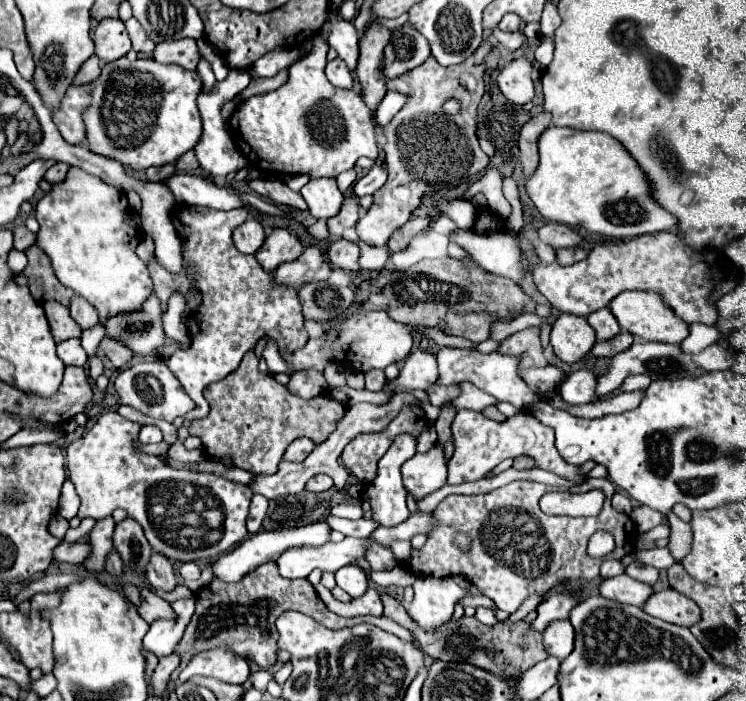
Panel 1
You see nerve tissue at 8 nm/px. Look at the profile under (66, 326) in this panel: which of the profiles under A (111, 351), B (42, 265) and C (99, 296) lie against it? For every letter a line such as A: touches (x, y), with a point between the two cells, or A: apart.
A: apart
B: touches (56, 301)
C: apart

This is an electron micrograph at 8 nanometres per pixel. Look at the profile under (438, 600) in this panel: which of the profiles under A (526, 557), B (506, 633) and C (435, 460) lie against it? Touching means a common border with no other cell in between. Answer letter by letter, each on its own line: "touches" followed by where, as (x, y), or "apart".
A: touches (435, 577)
B: touches (420, 625)
C: apart

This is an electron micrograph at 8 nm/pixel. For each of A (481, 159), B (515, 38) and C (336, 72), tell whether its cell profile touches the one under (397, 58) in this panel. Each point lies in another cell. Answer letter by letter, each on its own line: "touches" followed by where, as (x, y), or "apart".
A: touches (409, 70)
B: apart
C: apart

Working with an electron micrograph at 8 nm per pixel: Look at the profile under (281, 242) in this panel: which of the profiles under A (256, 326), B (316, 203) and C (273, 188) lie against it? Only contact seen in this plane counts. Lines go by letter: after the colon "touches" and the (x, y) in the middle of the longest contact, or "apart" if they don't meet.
A: touches (261, 265)
B: apart
C: apart

